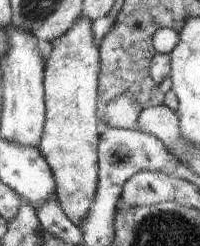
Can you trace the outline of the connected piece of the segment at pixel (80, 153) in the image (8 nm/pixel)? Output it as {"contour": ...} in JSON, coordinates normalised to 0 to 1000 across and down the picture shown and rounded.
{"contour":[[[395,65],[375,102],[235,199],[220,248],[220,402],[230,435],[225,516],[190,610],[235,654],[275,728],[275,797],[345,898],[395,923],[485,793],[495,679],[485,593],[500,541],[485,537],[500,480],[490,398],[495,179],[455,134],[455,77]]]}

